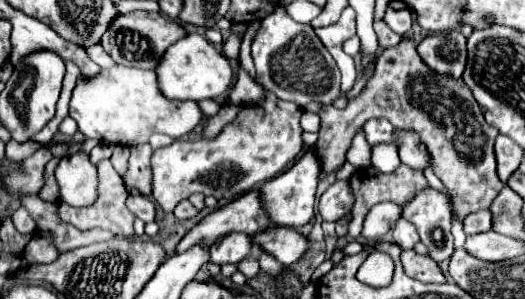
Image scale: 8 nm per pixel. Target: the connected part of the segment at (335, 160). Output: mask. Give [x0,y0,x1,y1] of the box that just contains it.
[313,38,505,222]

